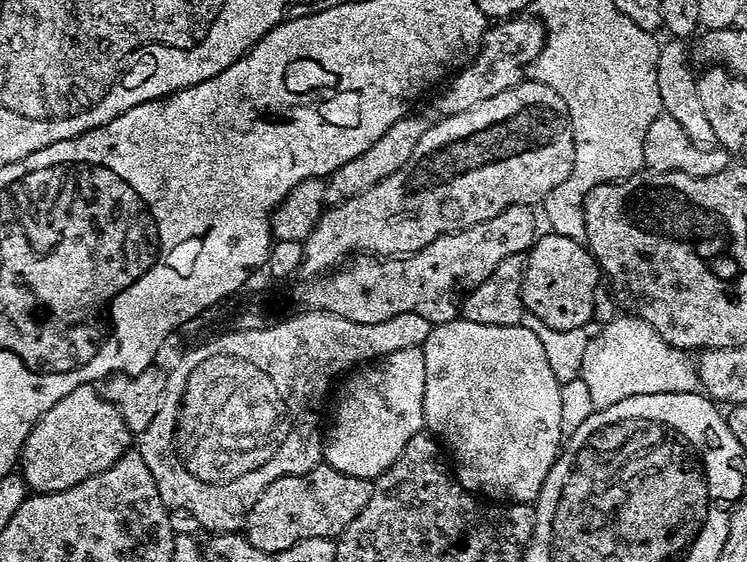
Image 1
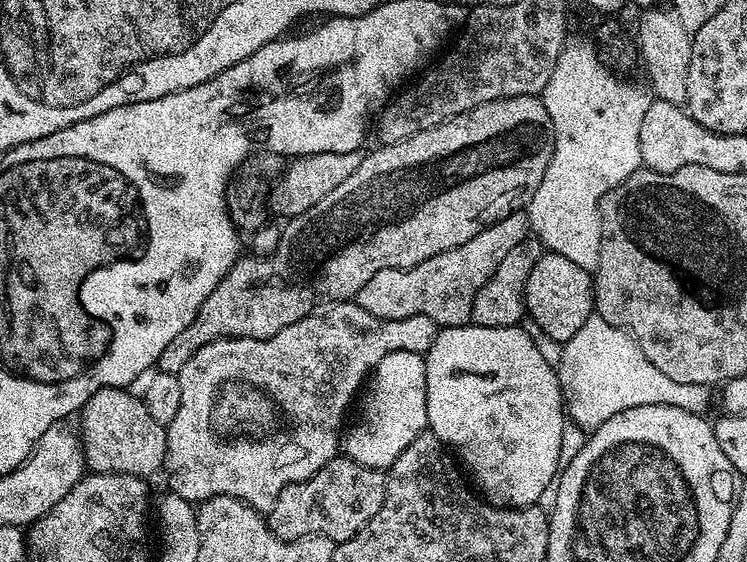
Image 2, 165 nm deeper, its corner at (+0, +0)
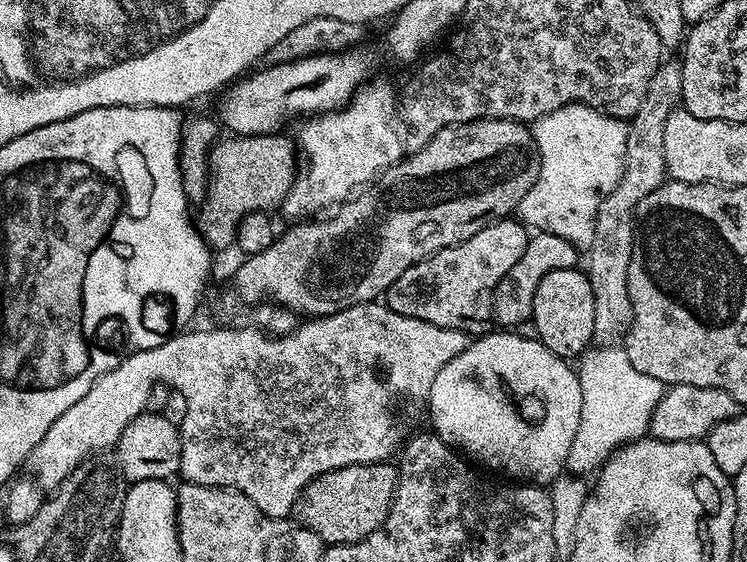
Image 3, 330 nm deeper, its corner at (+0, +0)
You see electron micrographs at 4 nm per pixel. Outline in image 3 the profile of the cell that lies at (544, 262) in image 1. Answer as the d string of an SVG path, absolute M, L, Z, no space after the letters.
M575 267L546 274L546 278L538 282L538 290L534 290L530 324L536 327L535 335L544 343L546 350L565 358L579 357L588 348L587 344L591 345L594 340L594 290L588 281L587 271Z

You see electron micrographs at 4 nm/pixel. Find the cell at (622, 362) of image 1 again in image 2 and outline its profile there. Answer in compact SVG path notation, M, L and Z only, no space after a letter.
M595 312L582 324L574 338L563 343L558 358L558 375L565 395L569 419L593 432L622 410L640 405L678 406L687 412L707 413L711 387L700 383L680 383L667 377L645 354L628 332L618 330Z

